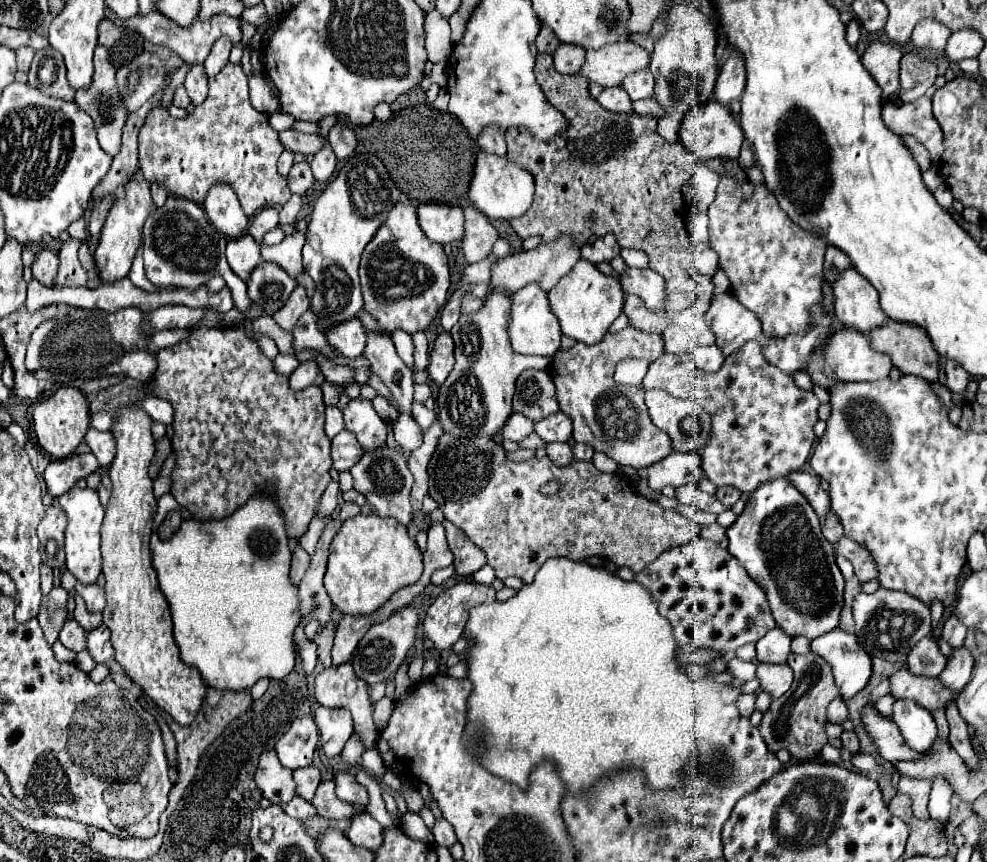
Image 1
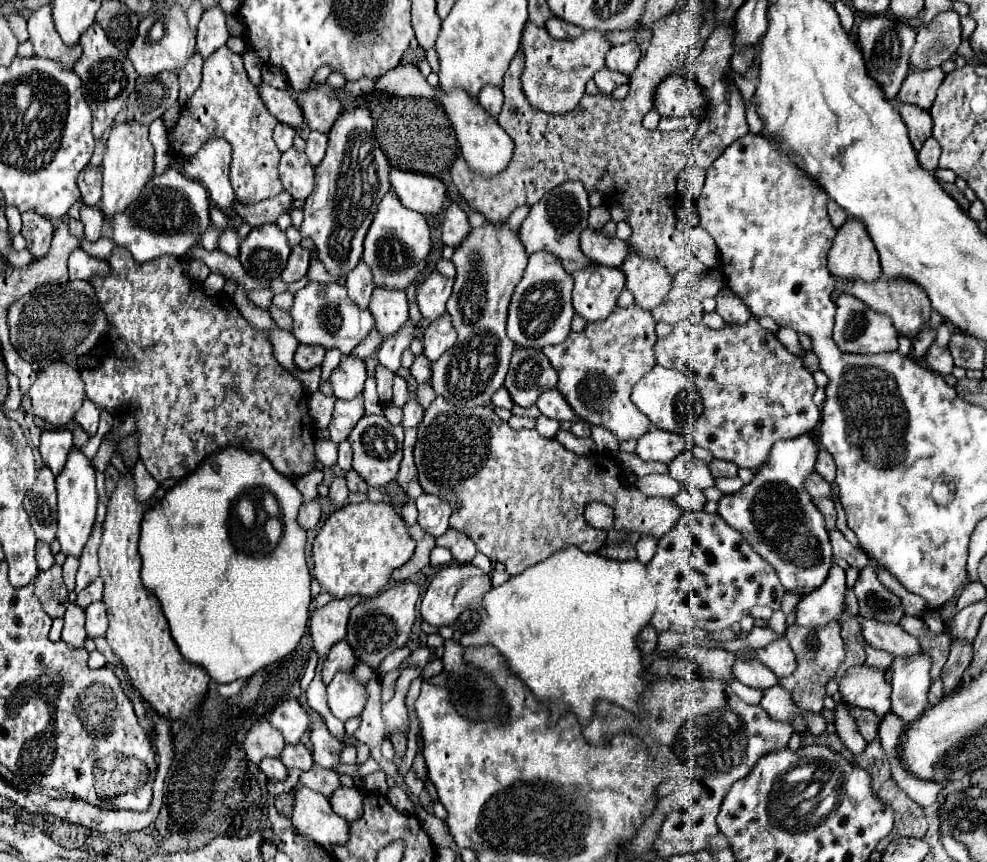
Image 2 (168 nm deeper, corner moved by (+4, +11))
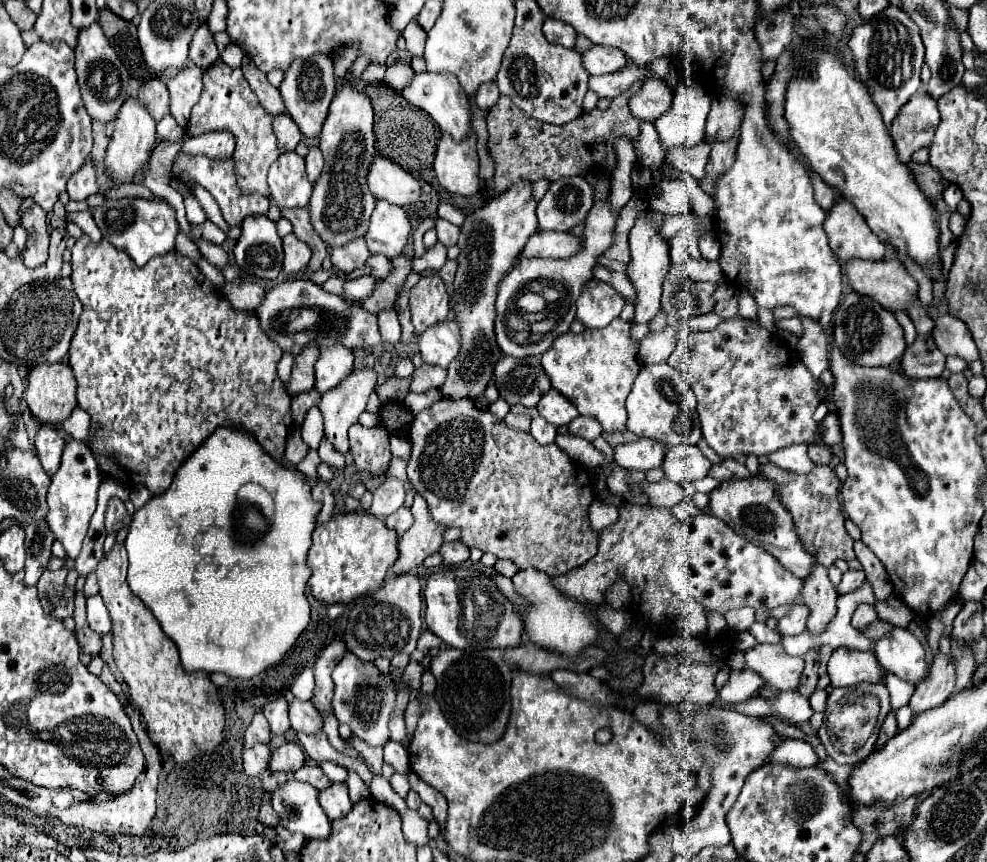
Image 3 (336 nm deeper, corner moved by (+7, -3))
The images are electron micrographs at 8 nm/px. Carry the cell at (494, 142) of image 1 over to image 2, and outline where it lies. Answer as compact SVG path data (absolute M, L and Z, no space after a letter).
M491 84L483 86L477 98L479 98L479 104L491 112L491 116L497 116L499 108L503 106L503 92L501 92L501 88L491 86Z

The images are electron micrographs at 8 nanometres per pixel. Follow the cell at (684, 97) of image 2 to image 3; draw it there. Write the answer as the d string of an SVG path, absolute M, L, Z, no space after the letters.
M646 80L642 90L630 100L630 112L638 120L648 120L656 122L670 106L674 100L674 90L666 86L660 80Z

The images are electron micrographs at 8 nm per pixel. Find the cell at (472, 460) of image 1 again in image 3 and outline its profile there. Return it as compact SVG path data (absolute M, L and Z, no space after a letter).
M440 400L434 406L430 406L428 410L420 412L412 424L410 424L410 438L412 438L412 456L408 460L408 480L412 482L414 490L428 502L430 514L432 518L444 526L446 530L450 528L460 528L460 542L466 548L478 548L482 552L490 552L500 560L512 560L518 570L526 570L526 568L536 568L540 572L546 572L550 576L560 576L560 574L568 574L574 568L580 568L584 562L588 562L590 558L596 556L598 552L598 532L592 530L590 526L590 518L588 518L588 508L590 504L598 498L596 488L594 488L594 474L590 474L590 470L582 470L576 468L572 464L572 460L556 446L556 444L548 444L548 446L540 446L530 434L520 432L520 430L512 430L508 428L502 420L494 422L494 416L488 410L480 410L472 400Z

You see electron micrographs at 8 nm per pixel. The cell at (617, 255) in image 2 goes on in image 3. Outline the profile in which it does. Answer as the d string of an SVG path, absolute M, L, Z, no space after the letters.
M536 232L528 244L524 246L522 258L534 258L534 256L548 256L548 258L572 258L580 252L582 238L574 234L548 234L548 232Z

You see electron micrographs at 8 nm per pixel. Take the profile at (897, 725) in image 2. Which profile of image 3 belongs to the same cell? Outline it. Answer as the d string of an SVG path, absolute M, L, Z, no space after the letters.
M904 706L896 712L896 724L898 724L898 732L902 732L902 728L906 728L912 722L912 710L910 706Z

